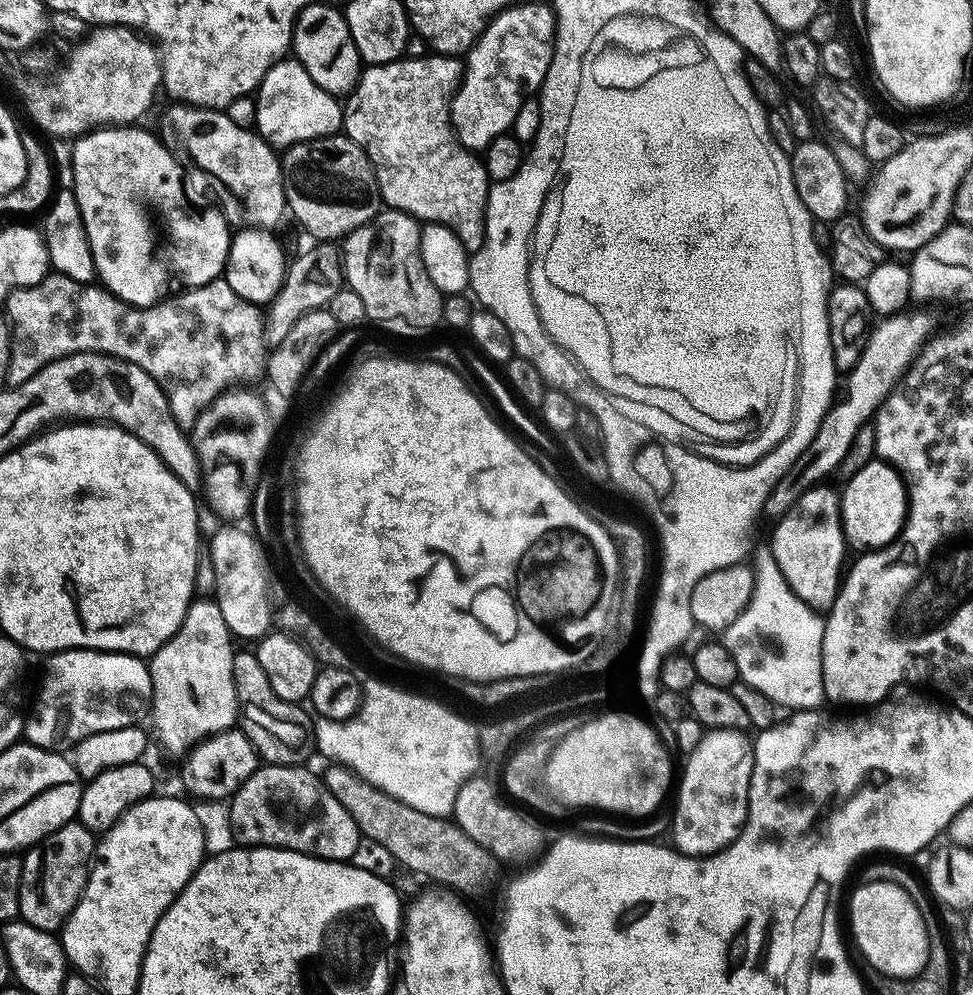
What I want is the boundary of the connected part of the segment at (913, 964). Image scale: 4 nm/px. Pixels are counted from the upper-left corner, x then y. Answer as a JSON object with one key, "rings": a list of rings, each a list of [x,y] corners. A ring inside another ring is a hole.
{"rings":[[[870,880],[861,883],[861,885],[861,888],[856,888],[852,892],[852,936],[856,939],[856,944],[860,947],[861,954],[864,955],[878,971],[885,972],[885,977],[911,978],[918,975],[928,961],[928,931],[926,930],[924,915],[920,913],[920,907],[914,902],[914,898],[910,898],[910,894],[906,894],[906,890],[902,890],[902,886],[891,884],[888,880]]]}

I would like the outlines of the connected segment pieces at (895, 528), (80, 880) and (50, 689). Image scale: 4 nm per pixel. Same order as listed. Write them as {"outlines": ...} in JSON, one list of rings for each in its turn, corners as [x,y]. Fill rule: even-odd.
{"outlines":[[[[874,458],[858,474],[854,474],[843,485],[839,493],[840,525],[844,527],[844,539],[856,550],[875,550],[892,543],[904,527],[904,518],[908,515],[908,494],[904,479],[891,464]]],[[[73,822],[54,830],[49,836],[42,838],[27,849],[22,856],[24,865],[22,866],[22,886],[20,887],[19,919],[24,920],[30,926],[38,926],[51,933],[63,929],[70,913],[76,911],[80,895],[84,893],[97,843],[97,837],[85,824]]],[[[70,648],[67,652],[54,652],[47,657],[44,664],[44,681],[40,684],[40,693],[36,696],[36,709],[24,721],[23,739],[27,743],[33,744],[36,748],[47,748],[49,750],[63,749],[63,744],[69,741],[75,742],[92,732],[105,732],[106,730],[118,730],[134,723],[132,712],[136,712],[140,707],[145,707],[146,702],[152,699],[152,673],[149,665],[141,657],[129,656],[127,652],[97,652],[95,648]]]]}

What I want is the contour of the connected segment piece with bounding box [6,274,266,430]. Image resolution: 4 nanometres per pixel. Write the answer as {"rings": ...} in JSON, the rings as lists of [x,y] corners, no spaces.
{"rings":[[[49,274],[45,276],[42,282],[38,282],[29,288],[15,288],[8,295],[6,307],[6,319],[12,330],[12,353],[10,354],[10,366],[8,367],[8,375],[6,377],[9,385],[21,384],[26,382],[26,378],[30,378],[34,374],[38,374],[38,370],[42,370],[42,366],[46,366],[50,362],[54,362],[63,356],[69,356],[75,352],[104,352],[107,356],[117,356],[123,360],[134,362],[138,366],[142,366],[142,370],[146,370],[146,374],[150,374],[150,378],[154,378],[158,382],[160,389],[166,394],[166,398],[170,402],[170,410],[174,414],[174,418],[180,427],[188,430],[196,423],[200,413],[204,411],[208,405],[213,404],[217,398],[229,391],[233,386],[248,386],[251,380],[256,380],[265,375],[266,372],[266,316],[257,305],[244,301],[242,297],[234,292],[227,284],[224,278],[212,280],[209,284],[203,284],[201,288],[190,288],[181,291],[181,296],[175,294],[169,295],[158,304],[151,304],[147,308],[135,308],[120,300],[115,293],[108,291],[107,288],[99,283],[91,282],[88,284],[80,284],[74,278],[69,276],[61,276],[59,274]]]}

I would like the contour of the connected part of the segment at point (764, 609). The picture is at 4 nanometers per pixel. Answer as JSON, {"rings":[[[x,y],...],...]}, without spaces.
{"rings":[[[770,564],[770,574],[754,574],[755,580],[752,586],[752,597],[746,606],[746,610],[742,610],[742,614],[738,614],[738,618],[727,628],[722,634],[722,643],[727,648],[729,657],[732,658],[739,671],[739,679],[744,681],[756,691],[760,691],[766,698],[773,701],[776,706],[787,710],[816,710],[825,703],[824,699],[824,675],[822,674],[822,642],[824,641],[824,620],[809,607],[808,604],[802,602],[800,598],[794,595],[790,590],[790,586],[786,582],[786,578],[782,578],[782,570],[778,570],[776,564]]]}

